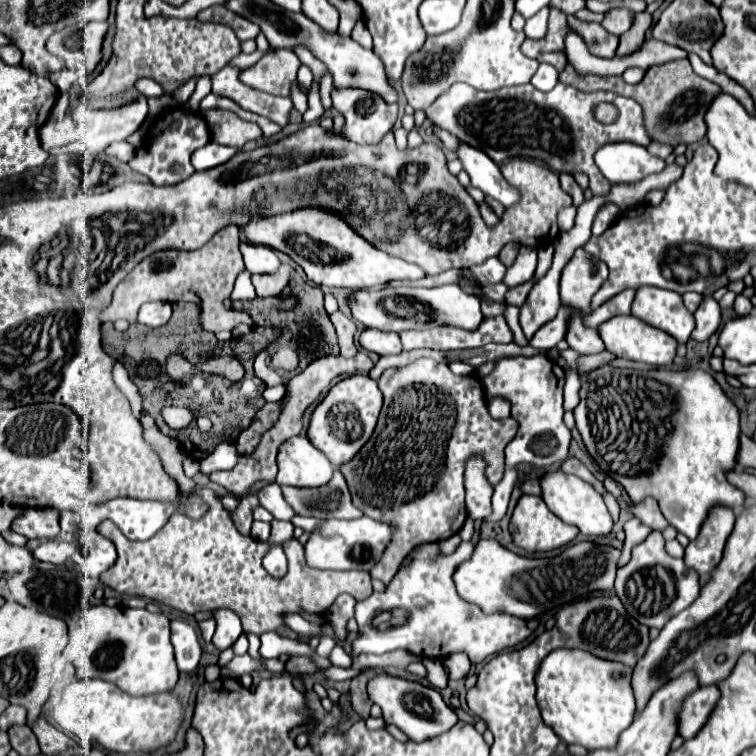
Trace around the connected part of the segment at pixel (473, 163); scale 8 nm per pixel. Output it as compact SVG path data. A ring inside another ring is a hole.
M462 143L458 149L458 159L464 163L464 169L472 179L472 187L478 187L484 195L496 199L504 209L520 201L520 191L508 185L500 167L484 151Z

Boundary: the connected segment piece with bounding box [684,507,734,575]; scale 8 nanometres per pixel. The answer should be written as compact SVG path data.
M716 507L712 515L708 515L708 523L700 529L700 535L688 543L684 561L698 575L710 575L720 559L722 559L722 543L732 533L734 527L734 511L724 507Z

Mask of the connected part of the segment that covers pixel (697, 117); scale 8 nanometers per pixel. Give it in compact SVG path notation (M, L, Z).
M676 59L676 61L664 63L664 65L650 67L646 71L644 79L636 85L624 83L622 77L594 77L594 75L578 77L578 73L570 65L560 73L560 81L580 87L584 91L608 89L612 93L620 93L624 97L636 99L644 109L646 127L648 127L648 133L652 135L652 139L660 141L660 143L670 143L670 145L700 141L706 133L704 115L706 115L708 107L712 105L712 101L722 93L722 89L716 83L698 77L692 71L692 65L688 59Z

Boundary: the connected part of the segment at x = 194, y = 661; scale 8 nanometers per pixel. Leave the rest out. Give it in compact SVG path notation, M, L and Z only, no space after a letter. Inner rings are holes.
M174 619L172 621L172 645L174 645L178 669L182 673L192 673L198 667L200 657L202 657L198 631L190 623L182 619Z

